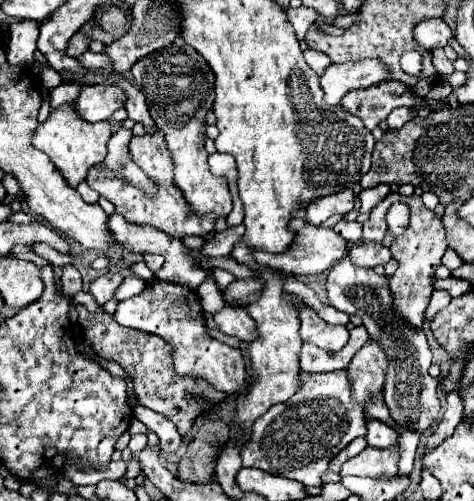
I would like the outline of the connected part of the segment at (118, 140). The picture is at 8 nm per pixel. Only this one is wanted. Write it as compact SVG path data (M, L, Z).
M120 127L108 141L108 155L104 159L104 165L152 198L157 194L157 185L150 177L144 177L144 171L136 167L136 163L132 161L130 149L128 149L130 139L132 139L132 131Z

